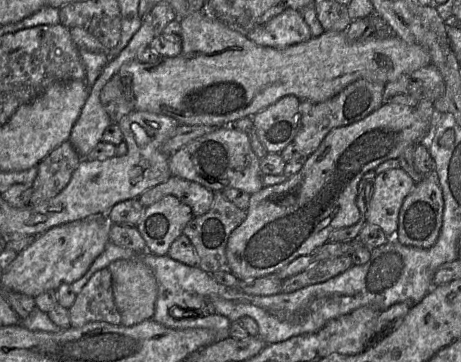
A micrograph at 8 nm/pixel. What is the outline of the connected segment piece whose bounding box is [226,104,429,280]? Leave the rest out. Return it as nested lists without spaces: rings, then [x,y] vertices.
[[[383,104],[381,107],[367,115],[365,118],[349,125],[341,126],[331,130],[318,148],[307,158],[304,159],[303,166],[295,175],[287,178],[284,182],[263,187],[258,192],[250,197],[249,206],[246,209],[246,219],[235,229],[229,236],[226,246],[226,257],[231,273],[239,280],[254,280],[269,274],[276,273],[281,268],[291,263],[299,256],[309,254],[316,248],[328,242],[331,232],[338,228],[349,227],[355,224],[360,217],[358,207],[356,205],[356,198],[358,194],[358,187],[363,176],[374,170],[378,165],[387,161],[388,159],[396,159],[401,153],[411,145],[416,145],[421,141],[429,141],[429,123],[422,120],[416,111],[416,108],[403,104]]]

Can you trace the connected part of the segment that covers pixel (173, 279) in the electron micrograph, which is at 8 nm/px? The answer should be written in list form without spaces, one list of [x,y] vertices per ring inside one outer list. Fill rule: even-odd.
[[[109,241],[104,251],[94,260],[88,271],[80,279],[70,285],[71,290],[75,294],[78,294],[96,271],[108,268],[113,261],[130,259],[141,260],[153,272],[157,280],[158,296],[155,304],[155,312],[152,317],[155,322],[165,327],[178,330],[189,328],[209,329],[214,334],[214,343],[229,337],[231,321],[223,315],[212,314],[209,316],[184,317],[186,310],[197,311],[202,307],[204,302],[204,296],[201,296],[202,289],[215,288],[212,284],[212,281],[214,282],[215,279],[211,274],[206,273],[201,268],[188,266],[172,259],[168,255],[156,256],[150,252],[136,253]]]

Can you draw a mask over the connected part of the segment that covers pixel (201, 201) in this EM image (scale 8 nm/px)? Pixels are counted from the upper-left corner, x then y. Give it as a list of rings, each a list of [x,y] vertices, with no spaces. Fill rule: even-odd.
[[[173,176],[155,187],[145,191],[138,198],[144,207],[148,207],[165,196],[174,196],[191,208],[194,217],[207,213],[214,201],[214,191],[199,183]]]

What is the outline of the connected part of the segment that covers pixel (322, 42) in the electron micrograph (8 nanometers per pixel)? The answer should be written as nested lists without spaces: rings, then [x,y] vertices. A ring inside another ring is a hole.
[[[207,4],[200,11],[194,12],[180,20],[182,27],[182,50],[181,53],[176,57],[162,57],[154,63],[141,63],[137,59],[125,63],[118,71],[118,75],[131,75],[132,78],[132,90],[135,97],[135,110],[137,111],[147,111],[161,115],[167,115],[176,119],[180,124],[185,125],[205,125],[205,126],[225,126],[231,125],[233,122],[244,118],[252,117],[256,113],[262,111],[268,106],[274,104],[281,98],[294,95],[302,100],[309,100],[312,102],[323,102],[326,101],[340,91],[342,91],[346,86],[358,79],[365,79],[369,81],[380,81],[388,83],[398,79],[400,76],[418,70],[420,68],[426,67],[431,64],[431,59],[429,54],[418,44],[408,43],[400,39],[396,35],[392,35],[388,38],[380,37],[368,37],[364,41],[352,42],[347,39],[345,32],[324,32],[318,37],[312,37],[308,41],[301,42],[298,44],[290,45],[285,48],[273,48],[257,45],[252,40],[247,38],[245,33],[237,27],[234,27],[221,18],[217,17],[213,11],[208,8]]]

